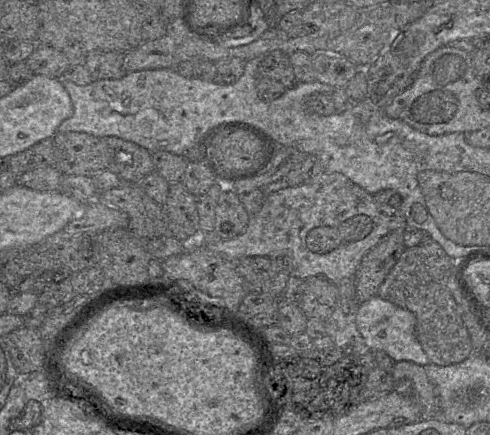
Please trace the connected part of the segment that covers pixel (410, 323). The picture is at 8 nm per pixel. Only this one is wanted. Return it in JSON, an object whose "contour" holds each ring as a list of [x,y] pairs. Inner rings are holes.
{"contour":[[[375,295],[360,303],[356,315],[356,325],[369,350],[382,351],[395,362],[405,360],[420,366],[430,363],[416,337],[416,316],[411,311]]]}

